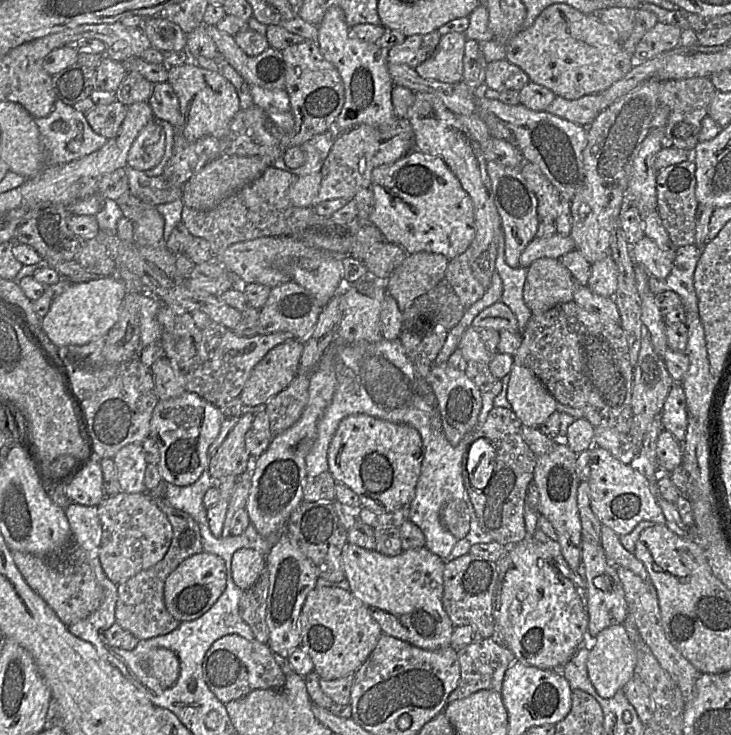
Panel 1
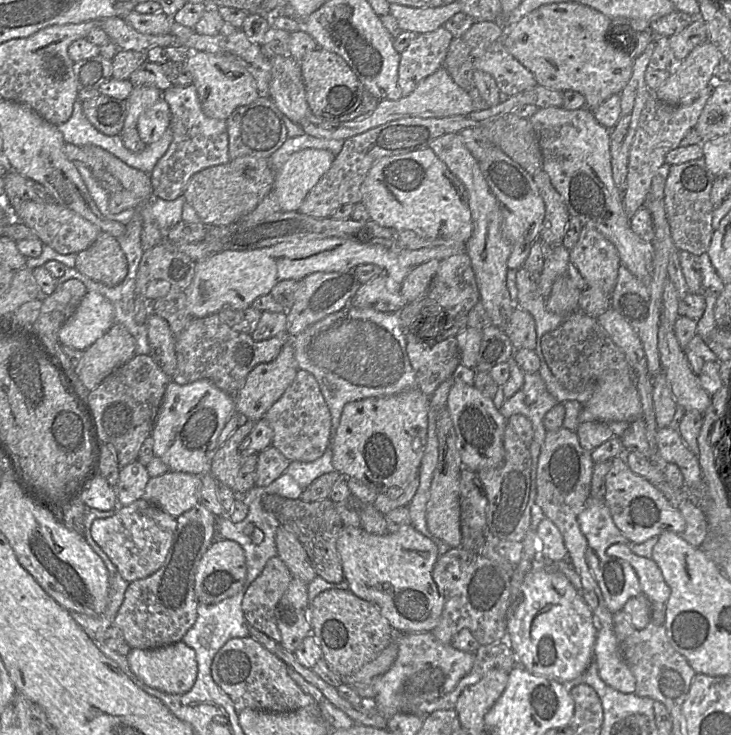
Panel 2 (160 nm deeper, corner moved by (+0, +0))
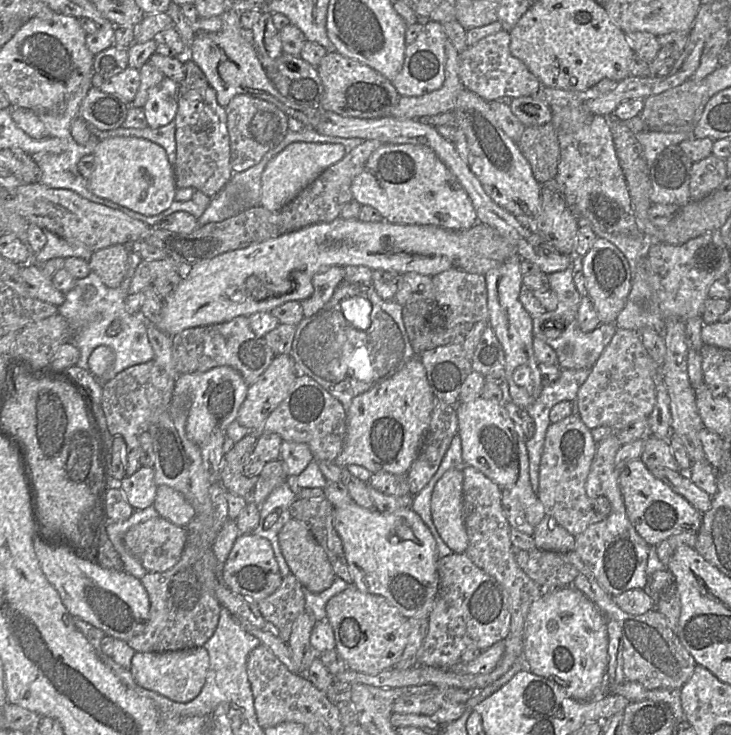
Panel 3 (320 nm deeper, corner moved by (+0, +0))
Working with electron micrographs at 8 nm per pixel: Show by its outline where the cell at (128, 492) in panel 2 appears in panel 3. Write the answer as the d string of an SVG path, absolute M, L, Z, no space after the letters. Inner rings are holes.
M141 466L134 474L125 476L119 482L120 489L135 510L153 505L158 487L154 475L153 467Z

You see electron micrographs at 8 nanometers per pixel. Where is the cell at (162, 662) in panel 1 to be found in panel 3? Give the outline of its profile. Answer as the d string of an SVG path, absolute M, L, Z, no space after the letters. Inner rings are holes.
M204 646L167 652L136 652L130 672L137 685L176 702L189 702L198 696L206 679L209 656Z

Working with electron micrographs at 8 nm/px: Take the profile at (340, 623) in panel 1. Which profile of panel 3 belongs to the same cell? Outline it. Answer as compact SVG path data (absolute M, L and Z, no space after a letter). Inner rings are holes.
M354 585L333 596L326 605L326 619L335 636L335 649L350 670L375 675L394 667L409 638L409 622L380 595L360 591Z

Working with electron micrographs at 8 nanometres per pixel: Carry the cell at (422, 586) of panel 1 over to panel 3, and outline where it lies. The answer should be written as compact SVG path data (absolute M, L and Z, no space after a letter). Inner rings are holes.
M356 502L334 509L334 527L339 534L353 584L360 591L385 597L405 617L429 617L438 591L437 544L420 515L411 507L392 513L366 509Z

